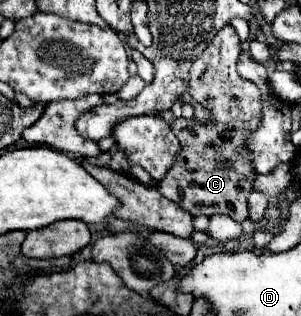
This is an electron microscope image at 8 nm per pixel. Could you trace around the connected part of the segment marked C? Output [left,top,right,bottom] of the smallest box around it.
[158,25,262,223]

